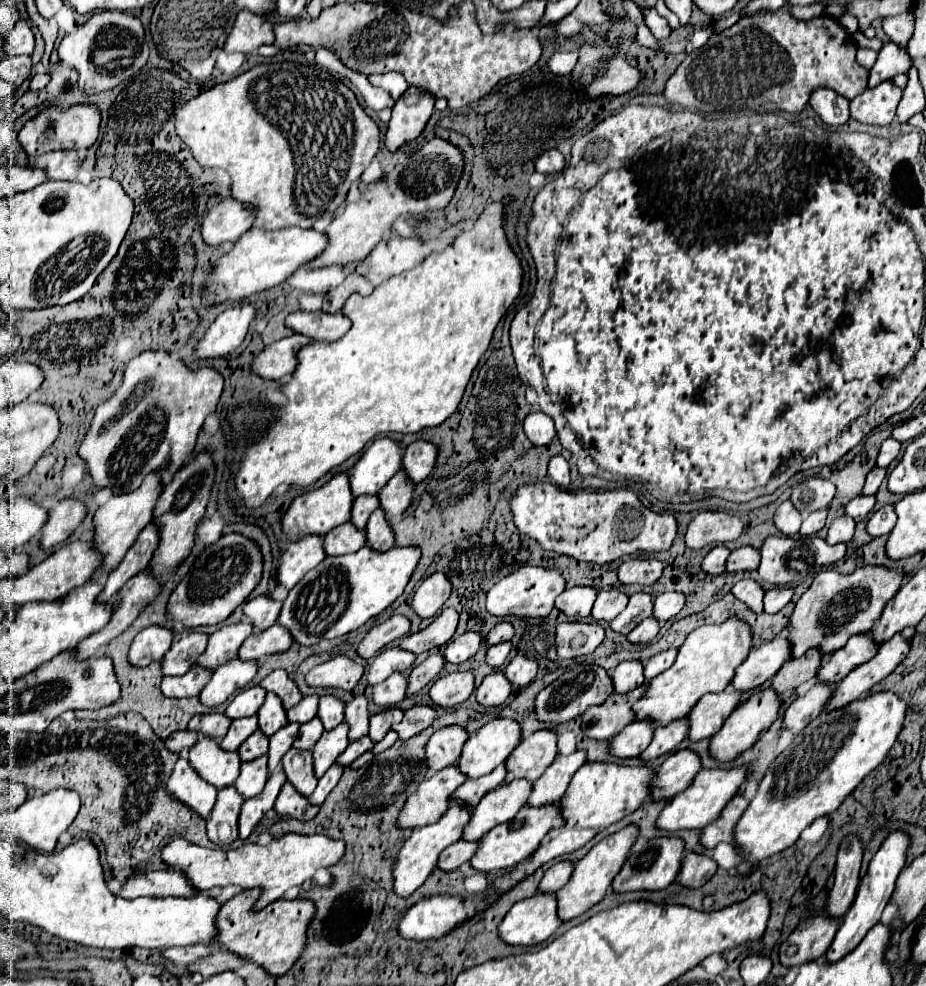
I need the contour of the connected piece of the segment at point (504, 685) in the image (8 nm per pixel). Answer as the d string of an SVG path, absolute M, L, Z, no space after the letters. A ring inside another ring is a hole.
M496 669L490 675L486 675L482 685L476 689L476 699L486 707L500 707L510 693L512 693L512 683L506 679L502 671Z

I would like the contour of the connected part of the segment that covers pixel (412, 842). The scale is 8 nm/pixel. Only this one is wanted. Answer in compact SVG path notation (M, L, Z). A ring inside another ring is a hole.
M452 801L448 811L444 813L444 817L432 825L426 825L426 827L420 827L416 829L404 843L404 847L400 849L398 853L398 859L396 859L396 869L394 869L394 891L396 895L400 897L410 897L426 879L428 875L438 867L438 857L440 853L456 843L462 833L464 833L464 827L468 825L470 821L470 809L464 805L464 803L458 803L458 801Z

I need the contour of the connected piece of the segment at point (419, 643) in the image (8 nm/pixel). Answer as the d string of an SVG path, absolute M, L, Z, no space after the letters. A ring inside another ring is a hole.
M444 609L426 629L418 631L418 633L412 633L412 635L406 635L402 641L400 641L400 647L402 649L408 649L412 653L426 653L434 647L440 647L444 643L448 643L456 631L456 625L458 625L458 611L456 609Z

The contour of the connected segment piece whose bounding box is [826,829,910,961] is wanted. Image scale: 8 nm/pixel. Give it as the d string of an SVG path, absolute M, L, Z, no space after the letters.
M894 829L886 835L886 839L882 841L880 849L876 851L876 855L872 857L870 865L868 865L868 871L866 875L862 877L860 885L858 885L858 893L856 893L856 899L852 903L852 907L848 909L848 913L844 915L844 925L840 927L840 933L836 933L828 953L826 953L826 959L828 961L838 961L840 957L844 957L846 953L850 953L862 939L864 935L870 931L872 925L876 925L880 921L880 915L882 915L882 909L884 905L888 903L888 899L892 897L892 891L894 891L894 883L896 883L896 877L898 873L904 869L906 865L906 853L910 849L910 835L902 829Z

